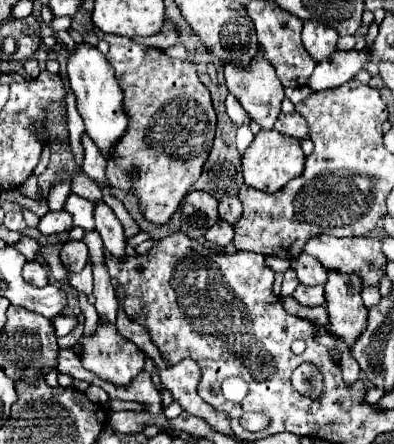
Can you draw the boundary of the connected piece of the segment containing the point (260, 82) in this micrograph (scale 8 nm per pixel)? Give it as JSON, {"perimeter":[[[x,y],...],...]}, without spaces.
{"perimeter":[[[258,50],[256,56],[252,58],[252,62],[248,66],[238,66],[234,62],[224,62],[222,64],[224,76],[226,76],[226,86],[228,90],[240,100],[242,108],[264,128],[264,130],[272,130],[274,122],[280,114],[280,104],[284,100],[284,88],[274,72],[274,66],[266,60],[264,50]]]}

